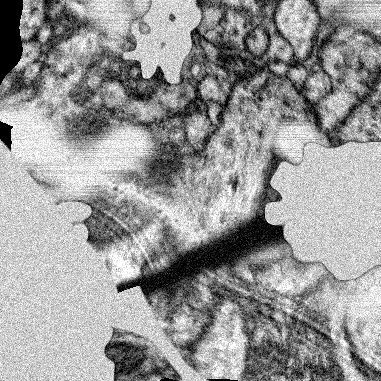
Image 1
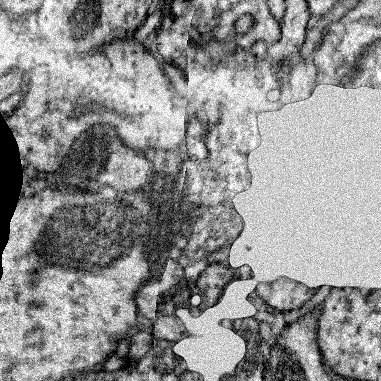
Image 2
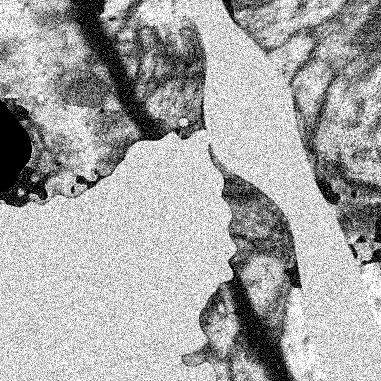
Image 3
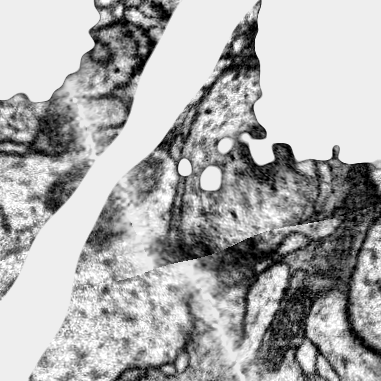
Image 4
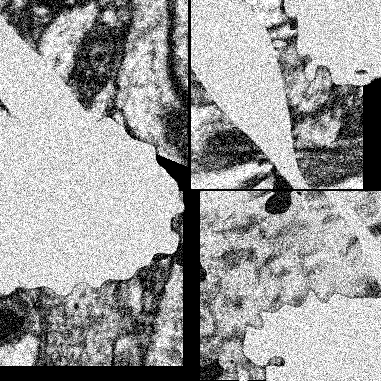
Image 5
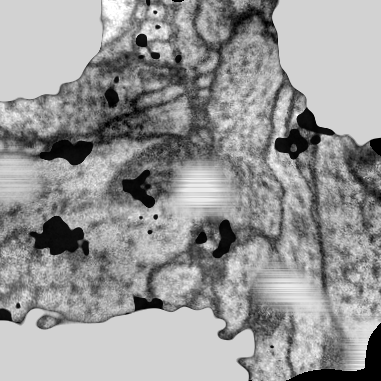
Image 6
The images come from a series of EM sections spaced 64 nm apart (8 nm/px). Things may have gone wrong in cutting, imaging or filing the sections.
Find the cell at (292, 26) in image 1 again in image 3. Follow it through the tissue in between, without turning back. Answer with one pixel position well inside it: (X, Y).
(284, 62)

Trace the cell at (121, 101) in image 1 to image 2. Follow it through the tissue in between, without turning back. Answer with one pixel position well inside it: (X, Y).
(66, 94)

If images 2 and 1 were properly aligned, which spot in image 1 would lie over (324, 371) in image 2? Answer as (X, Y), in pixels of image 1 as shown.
(354, 363)

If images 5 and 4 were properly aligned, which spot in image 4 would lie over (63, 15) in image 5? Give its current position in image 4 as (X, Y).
(267, 264)

